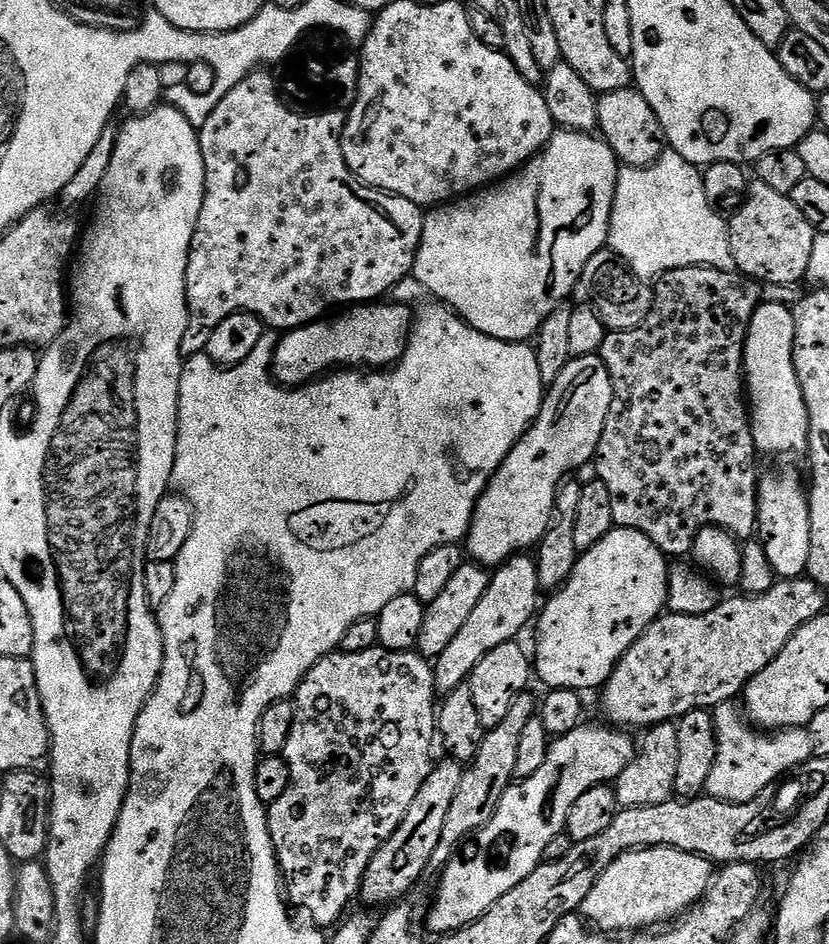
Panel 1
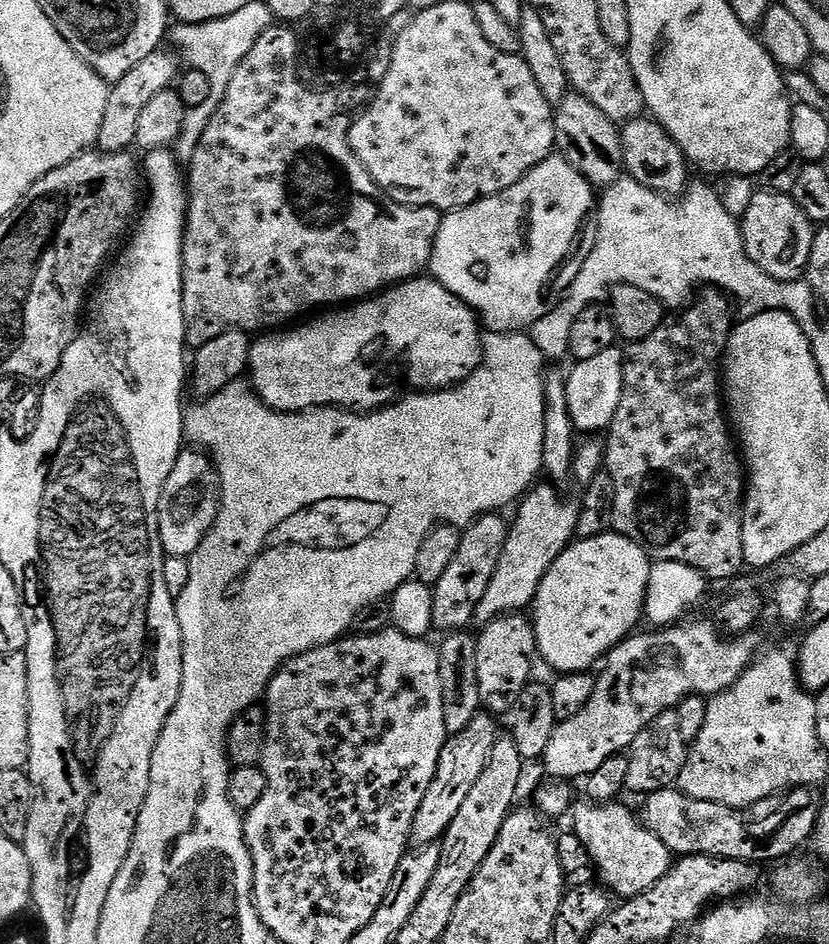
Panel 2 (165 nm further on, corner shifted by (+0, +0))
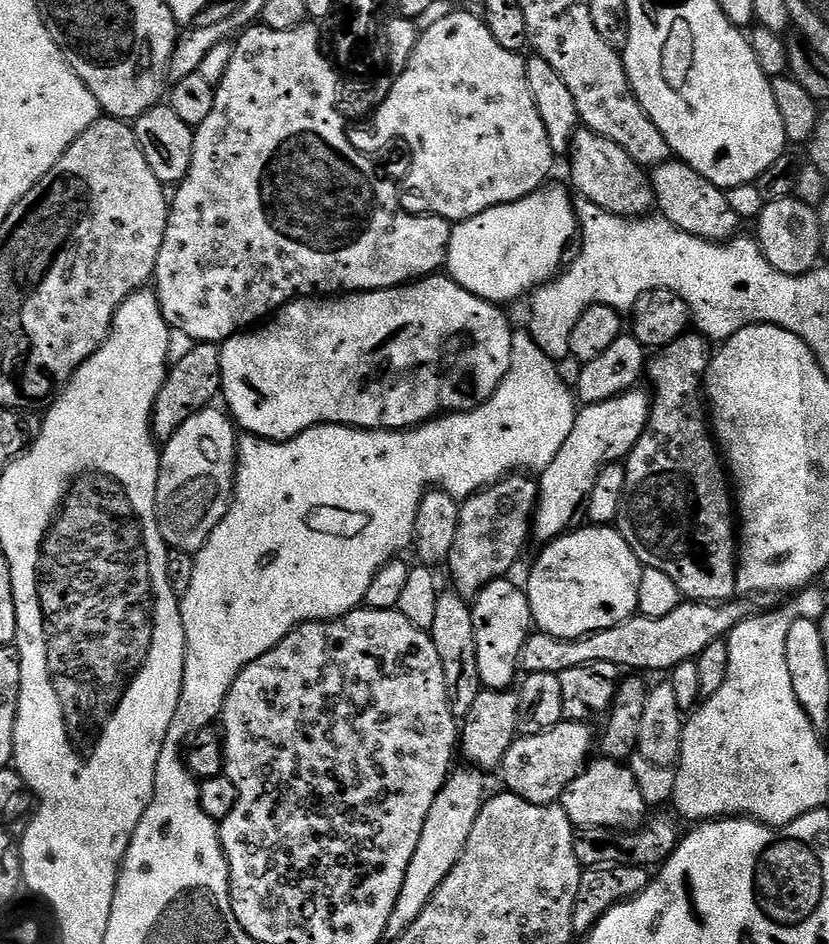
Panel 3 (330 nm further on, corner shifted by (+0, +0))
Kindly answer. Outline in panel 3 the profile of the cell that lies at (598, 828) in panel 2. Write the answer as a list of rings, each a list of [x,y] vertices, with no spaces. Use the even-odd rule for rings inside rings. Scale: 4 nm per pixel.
[[[607,758],[593,759],[583,772],[570,782],[562,797],[562,807],[577,829],[614,828],[636,830],[645,823],[644,792],[627,763]]]

